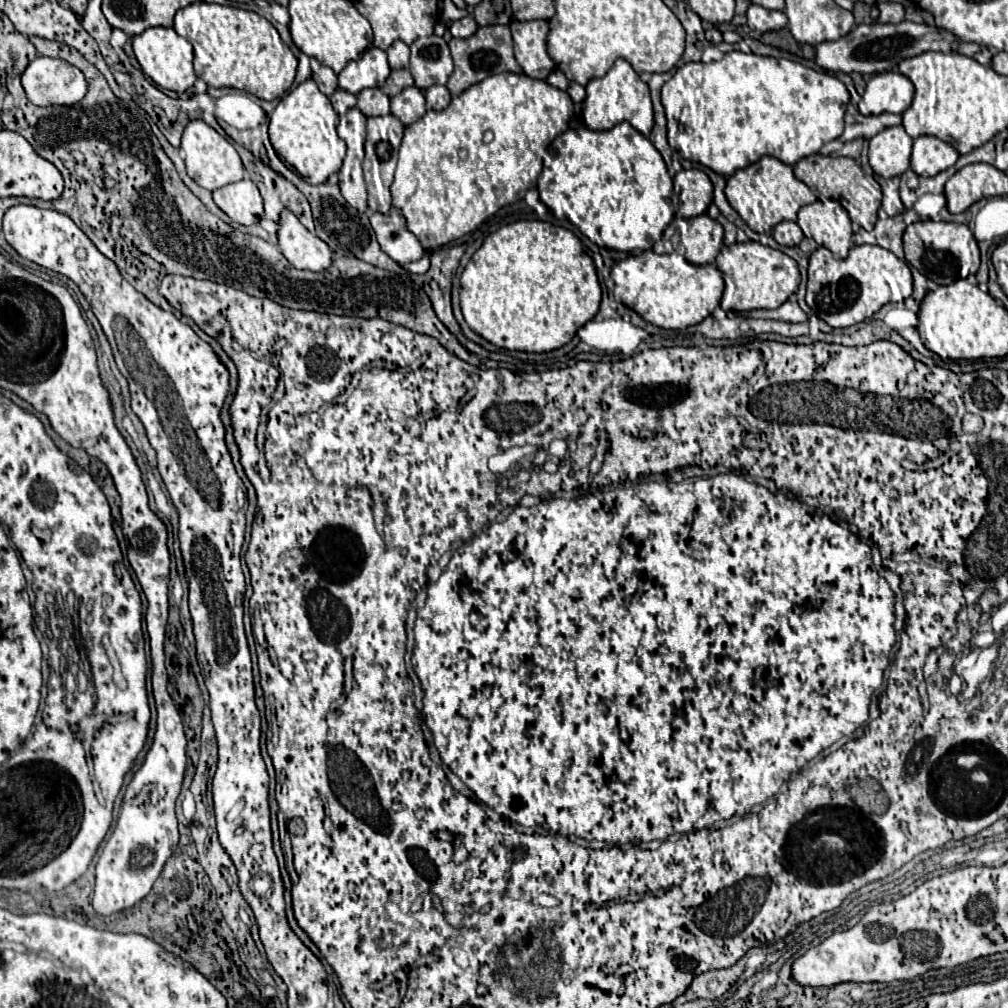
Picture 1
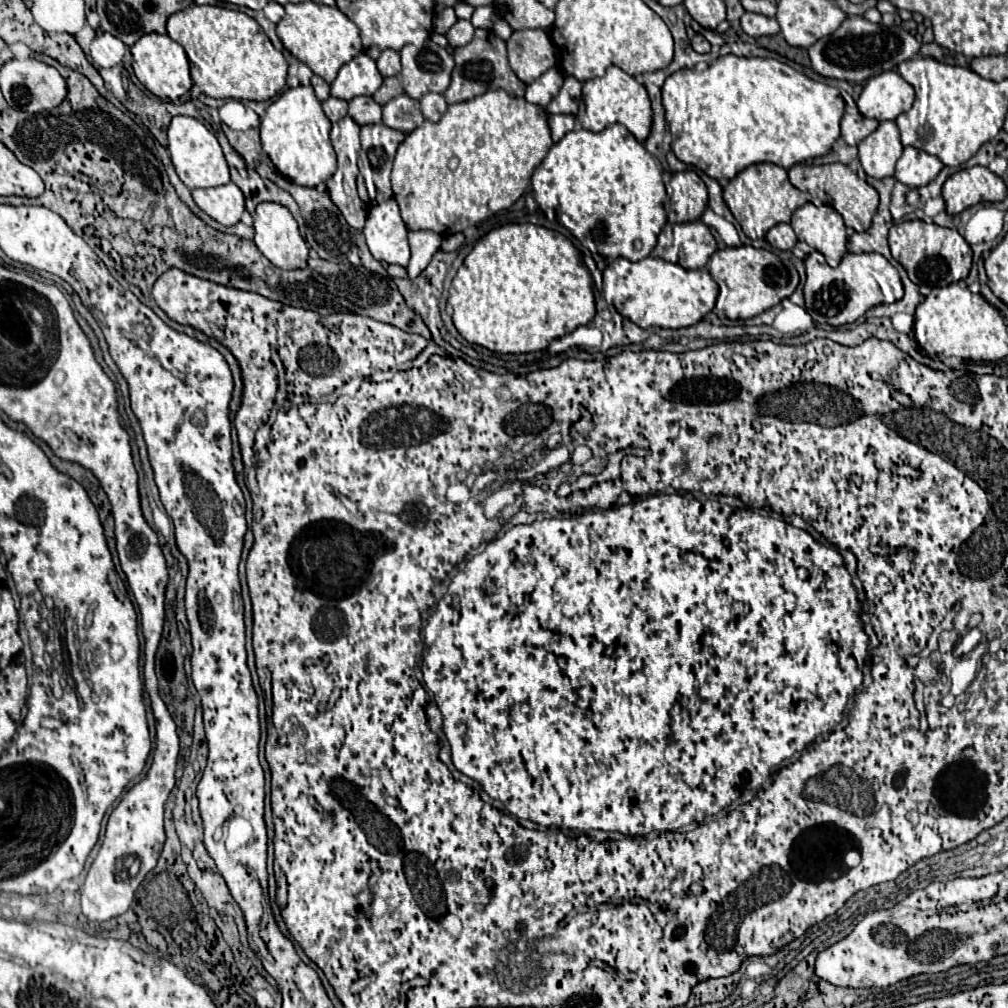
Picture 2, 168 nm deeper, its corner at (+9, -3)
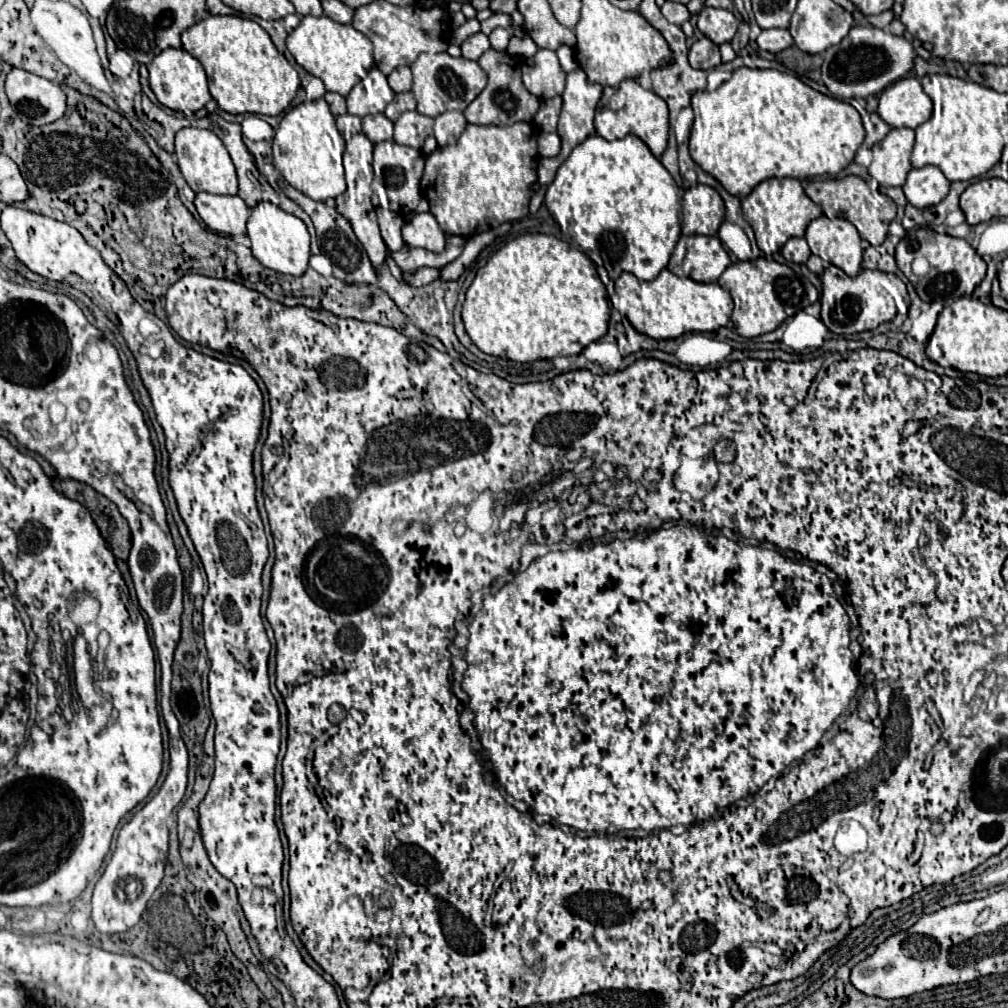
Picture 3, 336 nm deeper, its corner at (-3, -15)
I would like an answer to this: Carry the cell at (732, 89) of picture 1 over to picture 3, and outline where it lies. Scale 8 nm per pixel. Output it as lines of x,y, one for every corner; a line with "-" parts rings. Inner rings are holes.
737,68
725,84
715,92
695,92
691,98
695,122
689,136
691,158
711,176
715,176
727,192
745,198
767,178
797,178
805,180
819,174
837,174
853,162
857,148
863,144
865,128
859,112
843,100
825,96
799,78
779,70

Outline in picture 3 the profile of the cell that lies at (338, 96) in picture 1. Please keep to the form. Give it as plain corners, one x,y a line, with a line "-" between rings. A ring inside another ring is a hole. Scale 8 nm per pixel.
343,114
343,116
337,116
337,130
349,138
357,132
361,132
361,118
359,116
351,116
351,114

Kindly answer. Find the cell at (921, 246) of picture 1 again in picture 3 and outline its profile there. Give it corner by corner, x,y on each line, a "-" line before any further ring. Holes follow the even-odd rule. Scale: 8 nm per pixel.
917,228
911,234
907,234
897,244
895,260
899,270
907,276
919,298
925,302
935,302
935,300
951,302
959,296
969,296
975,290
975,286
979,286
979,282
985,278
985,270
987,270
983,258
965,240
953,238
949,234
937,234
931,228
-
915,256
927,258
929,272
925,276
915,276
911,272
911,262
915,260

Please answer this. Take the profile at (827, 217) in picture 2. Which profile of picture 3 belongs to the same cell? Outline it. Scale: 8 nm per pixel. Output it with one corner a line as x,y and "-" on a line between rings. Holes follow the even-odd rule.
819,216
807,226
805,240
815,256
835,264
851,278
859,274
863,248
859,232
849,220

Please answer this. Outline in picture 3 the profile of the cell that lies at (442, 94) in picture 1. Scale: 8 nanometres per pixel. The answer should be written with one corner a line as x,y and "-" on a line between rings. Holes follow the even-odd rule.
451,110
451,112
443,112
435,118
435,138
437,138
437,144
443,148
443,146
449,146
449,144
455,144
459,140
459,136
463,134
463,130
467,128
467,120
463,116
463,112
457,112
457,110

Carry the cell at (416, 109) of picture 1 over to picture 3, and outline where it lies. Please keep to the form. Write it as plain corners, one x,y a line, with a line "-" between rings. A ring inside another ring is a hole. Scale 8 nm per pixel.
403,112
395,122
393,140
403,146
423,148
423,142
433,134
433,118
419,112

